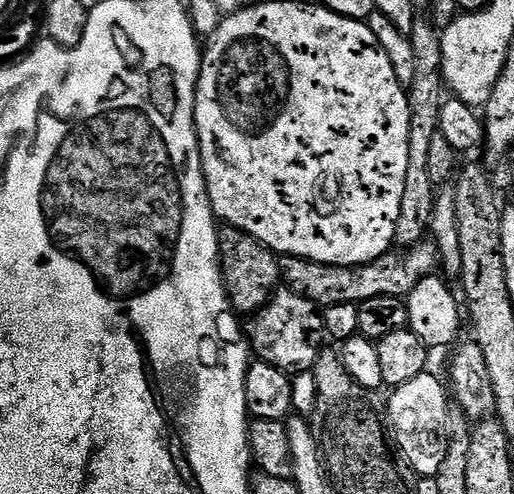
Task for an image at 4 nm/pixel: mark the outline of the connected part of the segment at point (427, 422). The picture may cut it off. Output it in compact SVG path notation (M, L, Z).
M424 373L413 377L413 381L405 381L405 385L390 392L391 400L388 398L385 403L389 430L395 445L403 452L403 456L415 468L415 474L419 477L437 475L445 446L444 431L447 427L449 391L444 380L442 383L437 376L431 374Z

